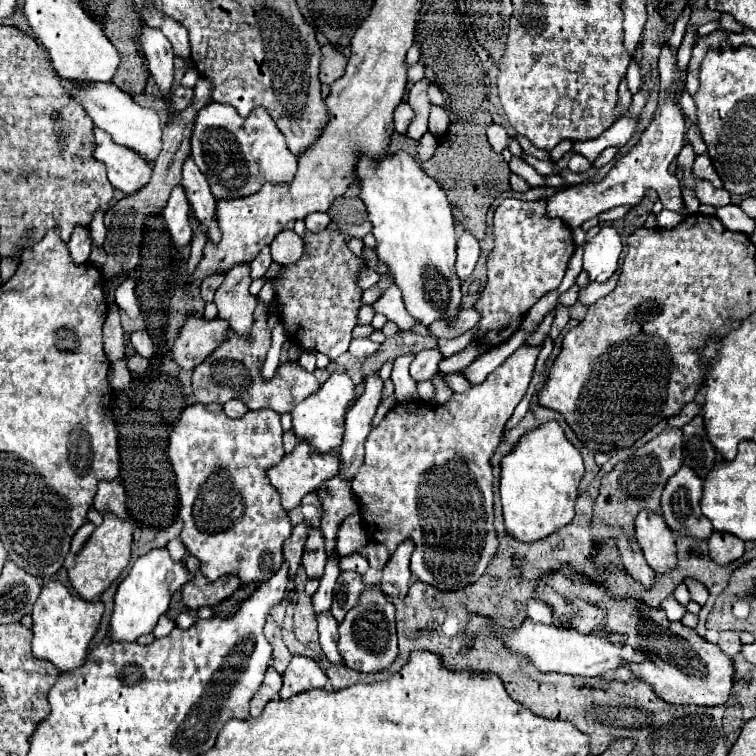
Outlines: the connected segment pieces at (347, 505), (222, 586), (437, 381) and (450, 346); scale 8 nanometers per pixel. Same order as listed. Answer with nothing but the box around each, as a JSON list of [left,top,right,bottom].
[[318,454,358,560],[182,556,240,610],[428,374,452,406],[438,325,477,358]]

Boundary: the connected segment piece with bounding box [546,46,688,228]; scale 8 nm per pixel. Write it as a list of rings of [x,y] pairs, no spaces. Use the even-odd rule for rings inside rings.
[[[662,46],[662,54],[660,54],[660,62],[658,62],[658,68],[660,68],[660,104],[658,104],[658,110],[656,110],[656,118],[650,122],[650,126],[642,134],[640,142],[616,162],[616,166],[608,172],[608,176],[602,182],[566,186],[564,190],[558,190],[556,194],[552,194],[548,198],[548,204],[546,204],[546,216],[560,218],[570,228],[576,228],[582,222],[586,222],[588,218],[598,216],[600,212],[606,212],[614,206],[622,206],[622,204],[636,206],[636,204],[640,204],[642,198],[644,198],[644,192],[648,188],[654,188],[658,192],[660,202],[664,204],[666,210],[678,212],[682,216],[688,214],[688,208],[684,206],[684,200],[682,200],[682,194],[680,194],[680,182],[668,170],[670,162],[682,150],[684,134],[686,134],[686,122],[684,122],[680,106],[676,104],[674,66],[676,66],[674,52],[670,52],[668,46]]]

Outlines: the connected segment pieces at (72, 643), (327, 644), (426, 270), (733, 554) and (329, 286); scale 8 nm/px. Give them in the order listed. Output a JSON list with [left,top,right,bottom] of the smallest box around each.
[[32,582,104,672],[316,612,342,664],[356,150,462,326],[708,532,744,566],[274,230,366,360]]

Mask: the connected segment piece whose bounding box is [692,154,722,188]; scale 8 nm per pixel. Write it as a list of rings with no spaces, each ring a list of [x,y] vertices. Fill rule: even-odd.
[[[696,154],[694,164],[692,164],[692,176],[696,180],[702,178],[702,180],[712,182],[716,188],[722,188],[722,180],[718,178],[718,174],[716,174],[716,170],[714,170],[714,166],[706,154]]]

